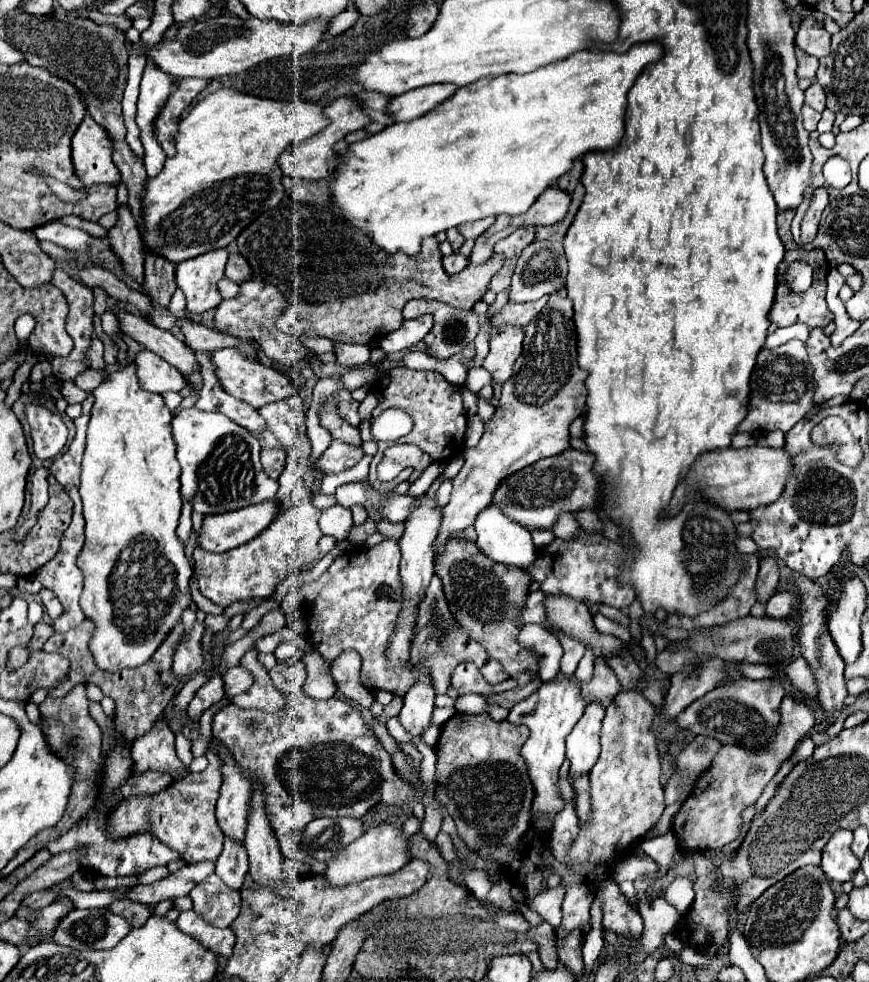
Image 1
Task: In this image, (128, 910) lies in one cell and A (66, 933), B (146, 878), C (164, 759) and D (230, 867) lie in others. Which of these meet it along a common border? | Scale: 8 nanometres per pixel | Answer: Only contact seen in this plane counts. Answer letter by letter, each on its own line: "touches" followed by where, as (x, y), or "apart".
A: touches (121, 915)
B: apart
C: apart
D: apart

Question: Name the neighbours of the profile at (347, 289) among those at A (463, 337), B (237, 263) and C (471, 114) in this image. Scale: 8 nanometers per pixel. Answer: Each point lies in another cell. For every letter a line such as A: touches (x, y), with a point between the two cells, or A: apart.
A: touches (458, 307)
B: touches (246, 260)
C: touches (368, 233)

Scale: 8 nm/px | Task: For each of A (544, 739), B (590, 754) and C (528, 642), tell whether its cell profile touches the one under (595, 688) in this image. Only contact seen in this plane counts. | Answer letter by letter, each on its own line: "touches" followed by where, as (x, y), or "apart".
A: touches (581, 694)
B: touches (598, 702)
C: apart

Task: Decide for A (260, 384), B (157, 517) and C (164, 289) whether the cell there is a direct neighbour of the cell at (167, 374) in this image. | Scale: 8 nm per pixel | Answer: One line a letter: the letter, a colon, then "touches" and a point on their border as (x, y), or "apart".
A: apart
B: touches (139, 384)
C: apart

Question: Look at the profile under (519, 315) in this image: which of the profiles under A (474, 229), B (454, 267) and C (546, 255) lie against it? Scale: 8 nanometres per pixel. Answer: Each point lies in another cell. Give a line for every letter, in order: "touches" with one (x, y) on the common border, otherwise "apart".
A: apart
B: apart
C: touches (527, 301)

